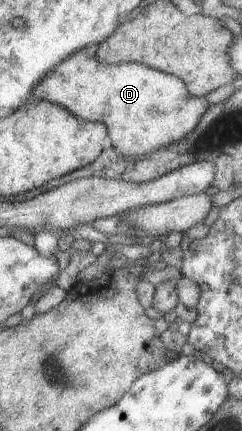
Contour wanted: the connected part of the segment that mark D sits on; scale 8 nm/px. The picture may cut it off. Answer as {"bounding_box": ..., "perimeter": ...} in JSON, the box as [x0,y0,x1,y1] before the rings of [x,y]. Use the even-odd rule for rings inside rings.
{"bounding_box":[33,50,211,158],"perimeter":[[[87,50],[69,56],[37,84],[33,95],[59,104],[85,121],[107,125],[109,143],[127,158],[149,156],[185,140],[189,132],[197,130],[211,106],[206,97],[192,96],[188,85],[177,76],[135,62],[103,64]]]}

